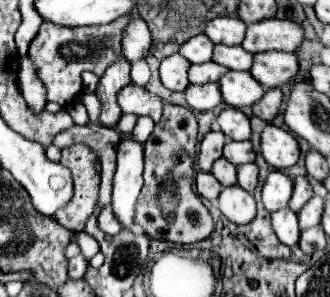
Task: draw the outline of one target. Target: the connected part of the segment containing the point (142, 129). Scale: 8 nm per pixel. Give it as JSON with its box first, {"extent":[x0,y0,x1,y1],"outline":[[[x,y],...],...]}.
{"extent":[128,117,154,143],"outline":[[[140,117],[140,119],[136,121],[136,127],[134,127],[128,135],[134,135],[136,141],[144,143],[144,141],[150,137],[152,129],[154,129],[154,121],[152,121],[150,117]]]}

